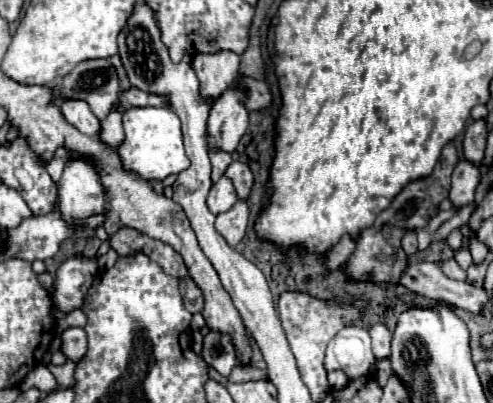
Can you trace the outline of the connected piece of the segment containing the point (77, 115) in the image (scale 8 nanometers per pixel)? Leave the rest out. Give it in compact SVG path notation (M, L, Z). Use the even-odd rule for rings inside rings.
M64 101L60 105L60 111L64 119L74 125L78 131L82 131L88 137L98 137L100 133L100 121L94 117L86 101Z

